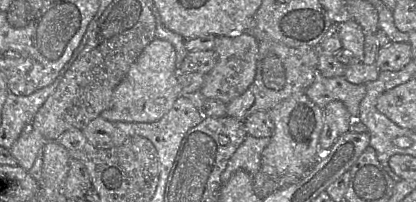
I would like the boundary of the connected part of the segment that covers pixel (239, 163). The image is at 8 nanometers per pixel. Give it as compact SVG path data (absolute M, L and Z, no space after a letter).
M247 135L242 144L231 156L225 170L221 174L222 186L239 170L244 170L251 176L254 176L261 170L262 152L269 143L270 138L268 137L255 138Z

